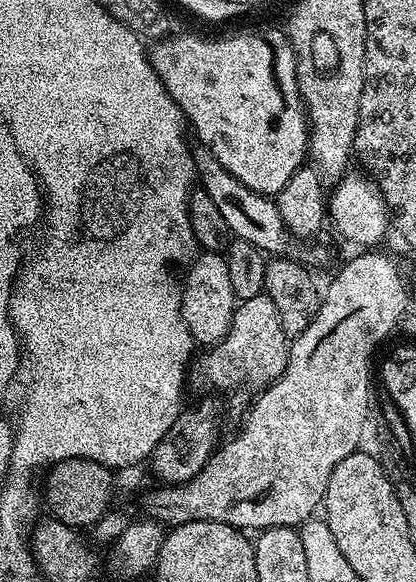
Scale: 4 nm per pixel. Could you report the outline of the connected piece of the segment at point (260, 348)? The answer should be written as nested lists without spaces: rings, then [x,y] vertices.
[[[268,293],[240,302],[233,310],[229,334],[218,345],[210,345],[195,361],[195,373],[213,389],[254,389],[260,391],[283,375],[289,358],[291,339],[279,323],[279,311]]]

